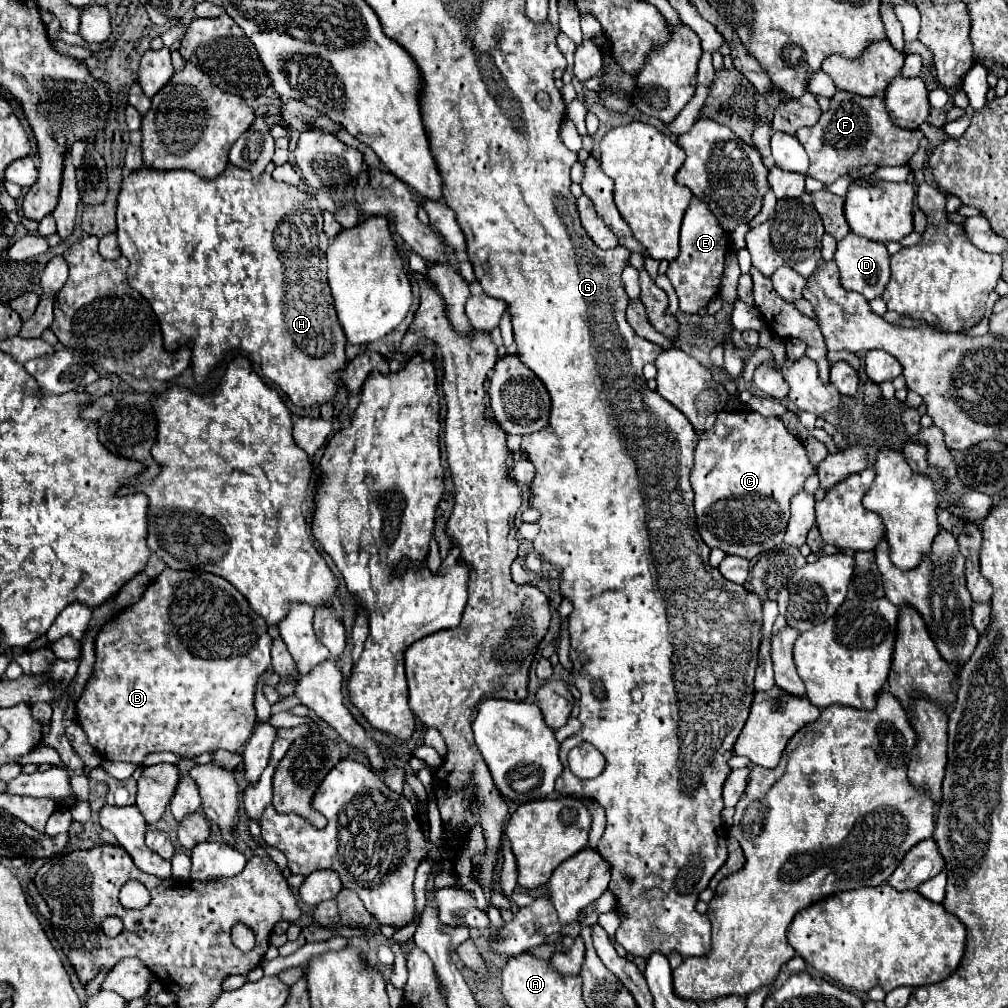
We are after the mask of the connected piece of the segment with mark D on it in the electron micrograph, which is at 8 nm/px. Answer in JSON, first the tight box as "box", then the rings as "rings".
{"box":[835,232,889,300],"rings":[[[849,232],[843,240],[837,242],[835,262],[839,266],[841,284],[845,290],[853,290],[863,294],[867,300],[873,300],[883,294],[885,284],[889,282],[889,252],[885,244],[857,236],[855,232]]]}

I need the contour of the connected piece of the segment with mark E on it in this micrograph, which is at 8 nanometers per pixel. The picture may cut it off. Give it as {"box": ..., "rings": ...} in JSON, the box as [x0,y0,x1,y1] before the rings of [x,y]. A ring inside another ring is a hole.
{"box":[667,196,729,314],"rings":[[[693,196],[691,204],[683,216],[681,252],[673,262],[669,262],[669,270],[667,270],[667,278],[671,280],[671,284],[679,296],[681,312],[695,314],[701,306],[707,306],[713,296],[717,296],[727,250],[729,250],[727,232],[719,226],[717,218],[709,212],[707,204],[701,198]]]}

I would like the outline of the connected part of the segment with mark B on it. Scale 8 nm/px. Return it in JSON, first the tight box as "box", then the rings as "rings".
{"box":[75,568,271,766],"rings":[[[167,568],[147,586],[145,594],[135,604],[131,604],[129,608],[125,608],[119,614],[115,614],[99,630],[99,634],[95,638],[95,666],[93,666],[93,674],[87,680],[85,688],[83,688],[81,698],[75,702],[75,710],[79,714],[79,726],[87,734],[89,744],[103,758],[131,762],[135,766],[143,766],[145,756],[153,754],[153,752],[175,752],[175,754],[179,754],[183,758],[193,758],[193,756],[205,754],[209,750],[237,752],[249,740],[249,736],[253,734],[255,722],[257,722],[255,708],[253,708],[253,694],[255,694],[257,678],[271,666],[269,648],[271,648],[271,636],[267,634],[265,620],[257,612],[253,612],[253,608],[249,606],[245,596],[233,584],[229,584],[221,576],[207,574],[207,572],[169,570]]]}

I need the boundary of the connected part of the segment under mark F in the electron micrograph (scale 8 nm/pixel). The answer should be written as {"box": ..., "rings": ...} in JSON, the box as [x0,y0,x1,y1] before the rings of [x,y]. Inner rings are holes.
{"box":[797,90,921,184],"rings":[[[837,90],[831,98],[831,106],[821,114],[819,122],[809,128],[797,130],[797,140],[803,144],[809,156],[809,176],[821,184],[833,184],[839,176],[847,174],[851,168],[865,164],[875,166],[901,166],[917,152],[921,130],[897,128],[889,114],[885,112],[885,102],[881,96],[859,96],[845,90]]]}

